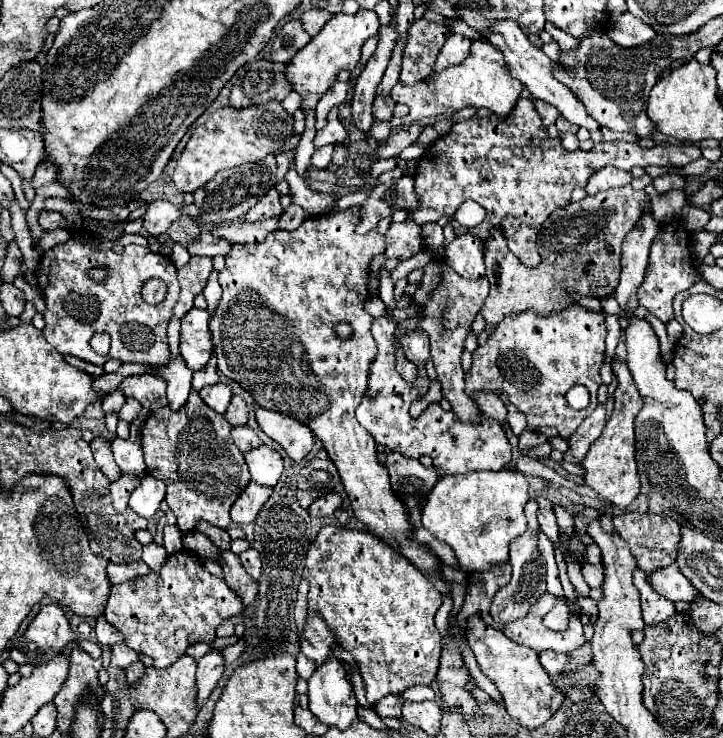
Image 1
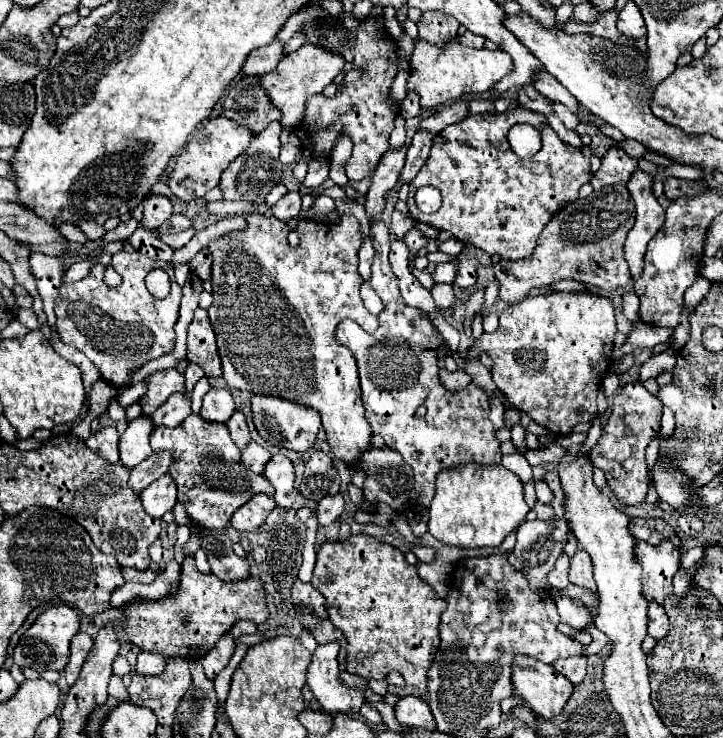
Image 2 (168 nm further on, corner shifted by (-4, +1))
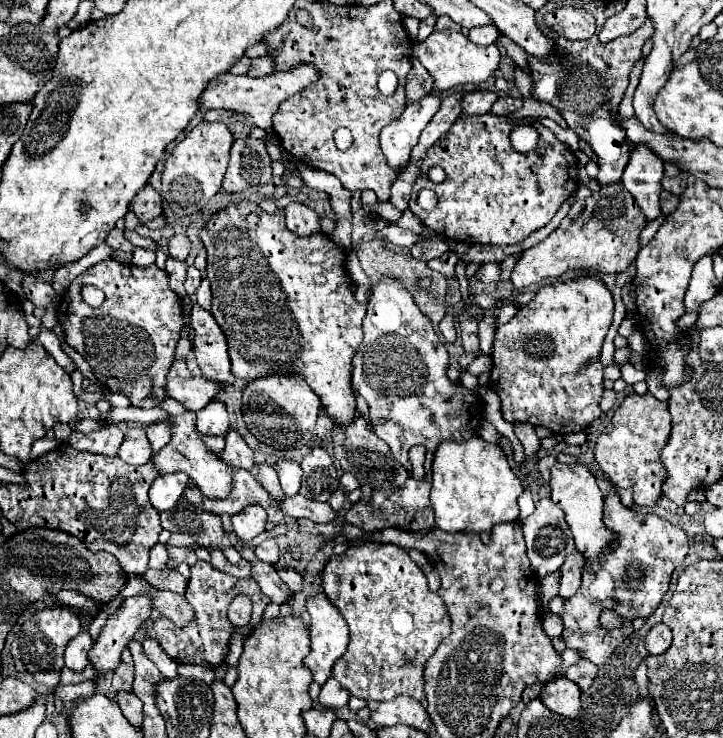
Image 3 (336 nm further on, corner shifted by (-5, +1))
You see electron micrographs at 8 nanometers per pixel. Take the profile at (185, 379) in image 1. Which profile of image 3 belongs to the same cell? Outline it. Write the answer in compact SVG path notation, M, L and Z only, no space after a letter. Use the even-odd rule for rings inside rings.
M169 421L165 423L155 423L151 427L147 427L147 437L149 437L149 443L151 443L151 449L153 453L157 453L157 449L165 447L171 439L171 433L169 433Z

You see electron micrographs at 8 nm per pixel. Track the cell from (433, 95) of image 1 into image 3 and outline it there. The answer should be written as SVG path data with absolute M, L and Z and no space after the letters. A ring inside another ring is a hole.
M441 29L433 31L425 41L417 43L413 47L413 57L421 61L421 65L431 73L435 79L435 91L449 91L455 87L473 87L483 81L487 81L495 69L499 67L499 49L497 45L473 45L461 31L451 31L451 29Z

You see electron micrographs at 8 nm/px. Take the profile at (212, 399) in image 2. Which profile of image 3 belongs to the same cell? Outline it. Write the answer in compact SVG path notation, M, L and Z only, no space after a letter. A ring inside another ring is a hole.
M211 401L207 407L197 411L197 429L203 435L225 437L229 431L229 415L221 401Z

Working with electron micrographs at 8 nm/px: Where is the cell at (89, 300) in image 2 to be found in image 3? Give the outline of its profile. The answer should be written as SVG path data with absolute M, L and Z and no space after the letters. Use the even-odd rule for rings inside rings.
M113 259L99 261L83 275L73 279L69 285L63 303L59 303L59 323L65 331L65 343L71 345L79 355L85 357L97 381L101 381L111 393L125 395L133 407L151 409L157 407L165 393L165 377L169 373L169 365L175 361L175 349L183 333L183 317L181 317L181 299L169 289L169 277L165 271L155 265L141 269L131 263L119 263ZM91 285L105 293L105 301L101 307L89 307L81 297L81 287Z

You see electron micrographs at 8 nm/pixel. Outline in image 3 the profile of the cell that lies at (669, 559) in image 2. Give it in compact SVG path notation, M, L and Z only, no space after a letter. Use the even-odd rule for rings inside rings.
M615 487L605 495L603 523L617 537L601 551L597 561L585 559L581 587L571 599L565 601L565 607L559 615L563 621L561 637L565 645L577 649L581 659L589 659L595 665L603 665L625 641L625 637L633 633L633 619L639 615L649 617L655 613L669 589L673 569L681 565L689 551L687 535L681 527L671 525L657 515L629 511L621 505ZM603 609L613 611L623 619L623 623L617 629L605 629L599 621Z

